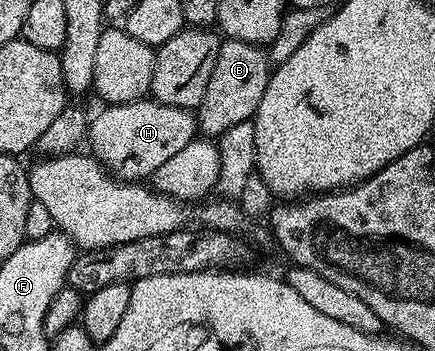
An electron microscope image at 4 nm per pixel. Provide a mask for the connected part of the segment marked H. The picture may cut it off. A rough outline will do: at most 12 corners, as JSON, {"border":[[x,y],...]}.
{"border":[[107,104],[90,151],[119,179],[154,177],[196,136],[192,109]]}

